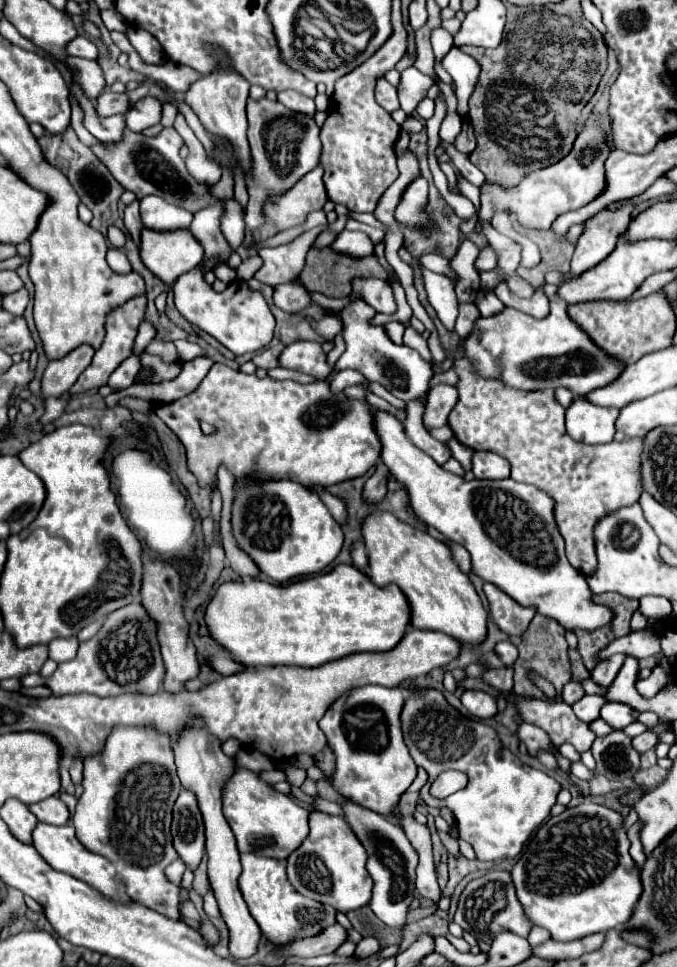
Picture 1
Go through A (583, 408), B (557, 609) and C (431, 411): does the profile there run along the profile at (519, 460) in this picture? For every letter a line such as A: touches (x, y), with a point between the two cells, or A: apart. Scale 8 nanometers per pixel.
A: touches (577, 440)
B: touches (554, 520)
C: touches (454, 405)

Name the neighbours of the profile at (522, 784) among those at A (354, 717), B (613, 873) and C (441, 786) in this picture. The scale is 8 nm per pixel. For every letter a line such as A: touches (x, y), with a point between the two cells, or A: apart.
A: touches (403, 736)
B: touches (532, 835)
C: touches (453, 792)

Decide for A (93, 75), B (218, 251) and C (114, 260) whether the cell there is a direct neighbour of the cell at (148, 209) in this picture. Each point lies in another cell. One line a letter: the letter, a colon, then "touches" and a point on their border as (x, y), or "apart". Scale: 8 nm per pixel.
A: apart
B: touches (191, 221)
C: apart

